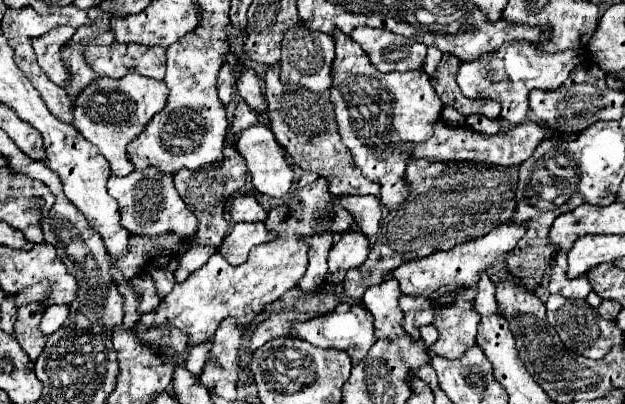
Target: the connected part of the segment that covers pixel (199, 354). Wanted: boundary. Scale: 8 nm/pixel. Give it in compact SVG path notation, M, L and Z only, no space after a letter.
M208 340L208 344L200 344L200 346L196 346L196 348L190 350L186 368L188 368L192 374L200 376L200 372L202 372L202 368L204 368L204 360L208 358L208 348L212 348L212 340Z

